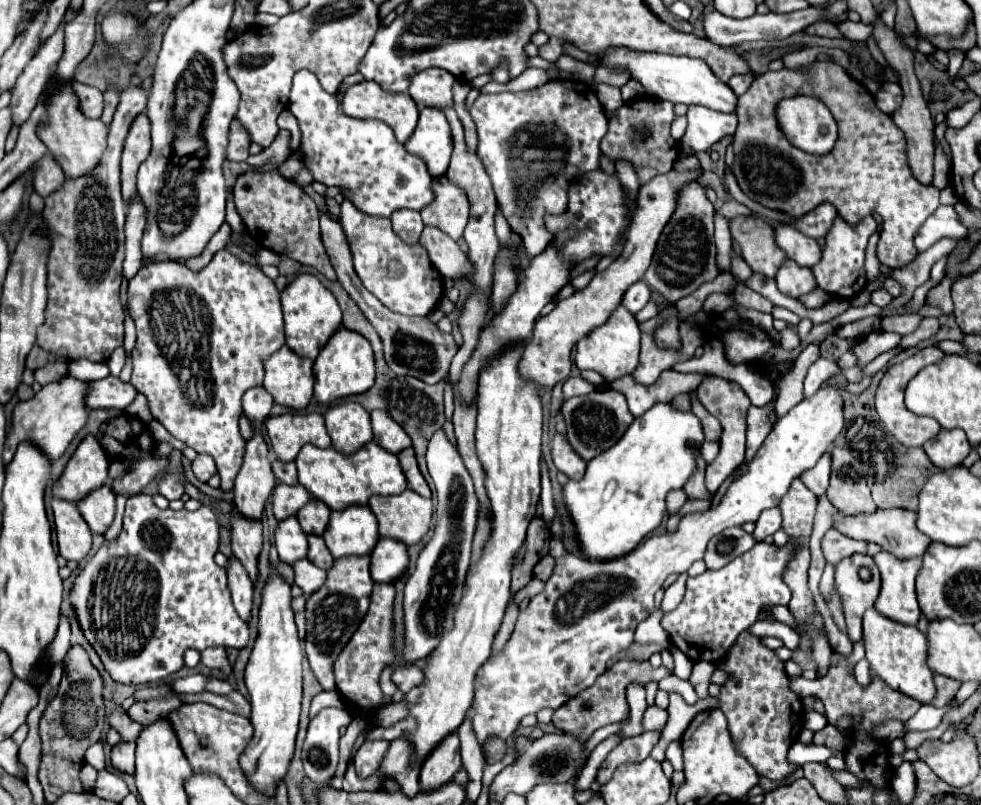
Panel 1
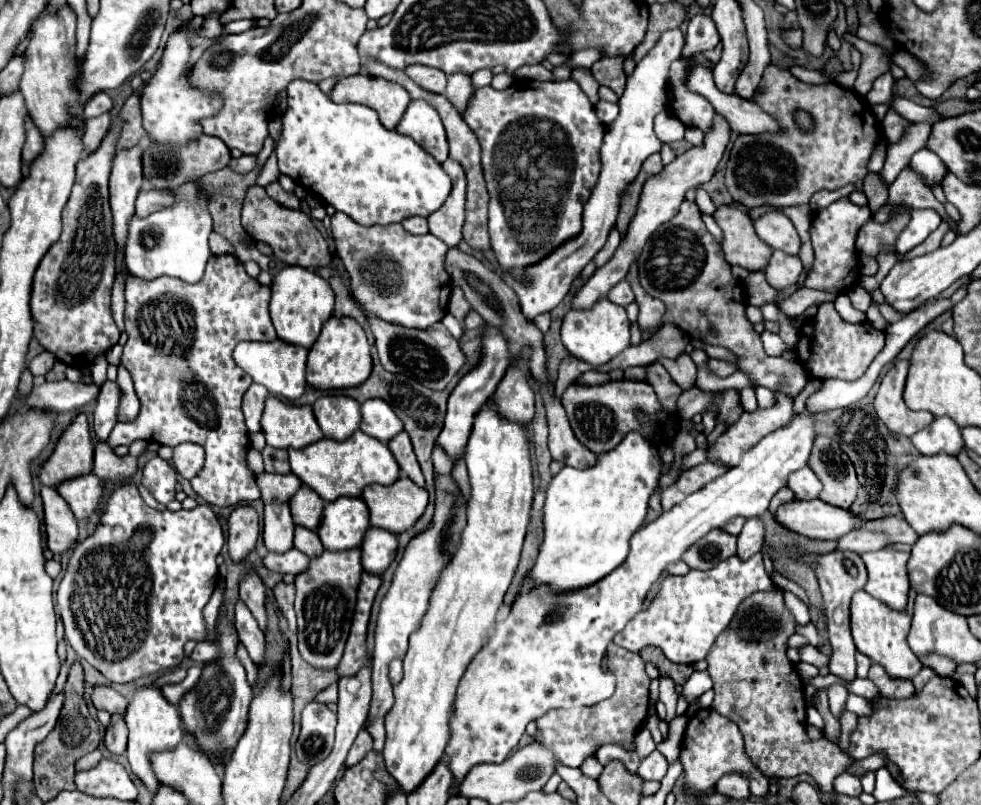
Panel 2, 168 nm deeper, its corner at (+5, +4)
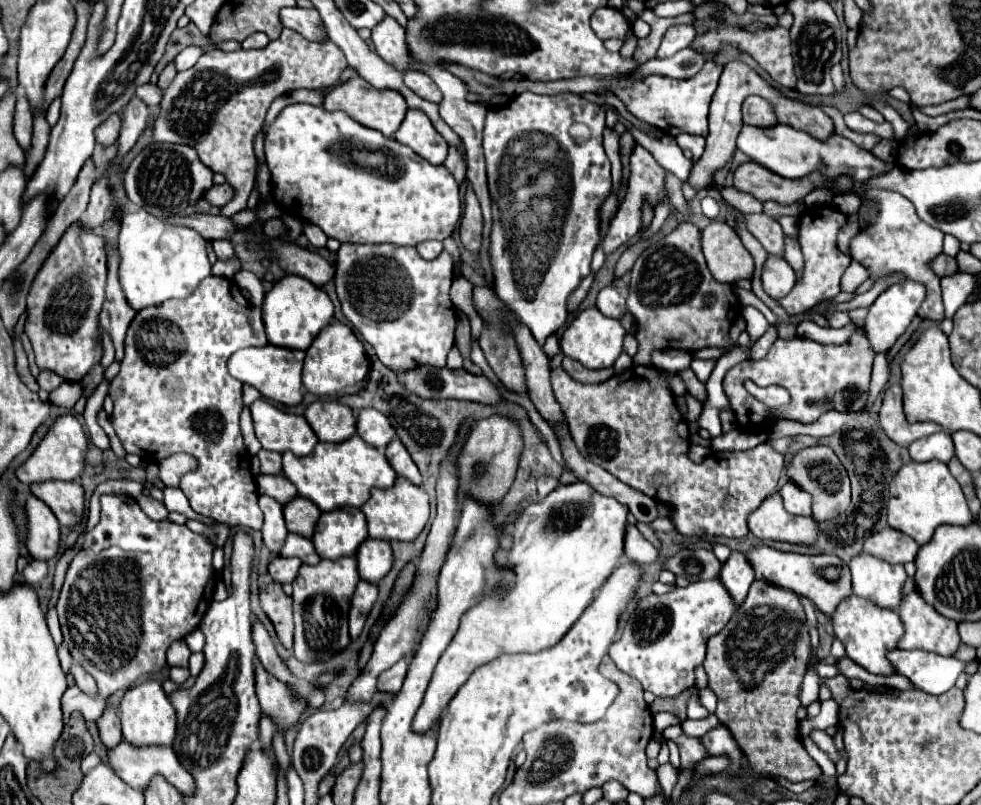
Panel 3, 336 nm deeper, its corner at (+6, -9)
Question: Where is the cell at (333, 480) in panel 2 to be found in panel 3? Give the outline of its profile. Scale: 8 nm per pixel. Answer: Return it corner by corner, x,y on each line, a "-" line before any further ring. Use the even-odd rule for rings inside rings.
358,435
340,443
318,443
308,457
296,457
294,453
282,453
282,471
296,485
302,497
308,497
318,505
320,511
332,511
336,507
362,507
372,487
386,489
394,485
396,471
390,467
386,457
370,447

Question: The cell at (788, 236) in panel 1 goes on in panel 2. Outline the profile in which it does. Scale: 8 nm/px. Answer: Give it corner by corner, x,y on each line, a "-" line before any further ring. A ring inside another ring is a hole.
773,210
763,214
761,218
755,220
755,230
757,230
757,236
771,248
783,250
791,256
799,254
799,248
801,248
799,234
793,222
783,212

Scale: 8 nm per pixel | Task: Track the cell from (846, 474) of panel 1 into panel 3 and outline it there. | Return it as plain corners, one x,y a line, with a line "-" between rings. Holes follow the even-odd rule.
814,445
798,451
792,461
786,465
786,477
796,483
800,489
812,495
812,517
816,521
828,521
838,517
850,505
850,479
836,457
836,453
826,445

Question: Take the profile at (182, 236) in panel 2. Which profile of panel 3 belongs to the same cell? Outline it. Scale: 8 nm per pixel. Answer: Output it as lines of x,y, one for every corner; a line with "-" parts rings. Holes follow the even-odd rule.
122,219
118,253
120,287
124,299
134,311
160,305
168,299
184,299
204,277
210,275
206,239
194,229
126,229
126,219

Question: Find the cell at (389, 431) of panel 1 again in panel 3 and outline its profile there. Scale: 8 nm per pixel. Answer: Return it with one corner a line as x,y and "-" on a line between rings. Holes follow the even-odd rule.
360,409
358,413
358,425
356,425
356,433
372,447
384,449
394,437
394,429
390,425
390,421
378,411
378,409

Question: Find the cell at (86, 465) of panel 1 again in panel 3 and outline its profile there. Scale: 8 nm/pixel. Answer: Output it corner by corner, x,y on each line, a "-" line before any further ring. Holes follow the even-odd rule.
64,415
64,417
58,417
50,425
48,433
38,443
34,453
16,469
16,477
26,485
32,485
38,481
48,481
48,479
74,481
84,471
84,455
86,455
86,437
84,437
82,425
78,423
76,417

